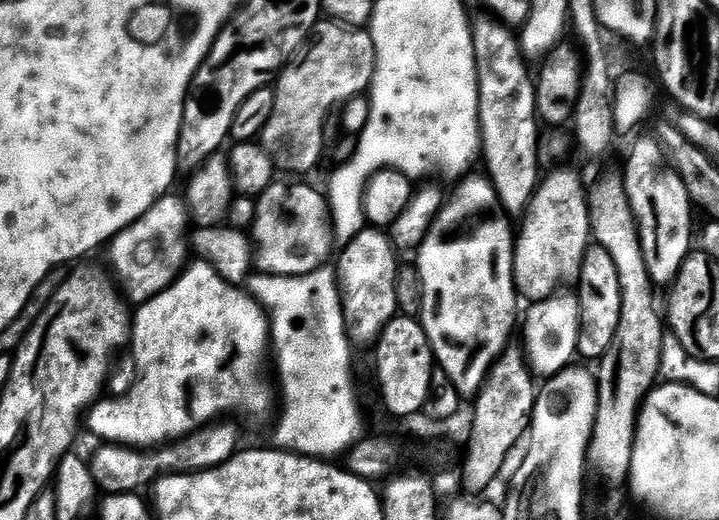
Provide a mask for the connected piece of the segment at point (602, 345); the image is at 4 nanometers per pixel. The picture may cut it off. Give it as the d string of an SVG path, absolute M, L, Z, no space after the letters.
M593 243L586 250L580 279L580 320L578 319L578 352L581 357L585 356L593 362L599 361L610 350L610 346L616 337L618 322L622 314L622 286L618 282L618 266L614 266L614 258L606 254L606 250L598 243Z

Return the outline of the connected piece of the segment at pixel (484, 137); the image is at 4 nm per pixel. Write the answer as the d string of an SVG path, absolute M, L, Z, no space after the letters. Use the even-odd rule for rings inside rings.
M473 19L472 41L479 78L479 118L482 158L495 186L501 207L512 216L521 215L539 187L540 167L536 87L520 51L519 39L499 19Z

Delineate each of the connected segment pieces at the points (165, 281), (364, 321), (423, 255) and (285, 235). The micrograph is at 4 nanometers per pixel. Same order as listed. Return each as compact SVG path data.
M169 194L161 196L153 208L146 210L142 218L112 237L111 271L133 305L145 304L147 300L170 287L172 281L180 275L186 264L184 259L190 255L188 224L190 225L190 213L185 201L181 197L179 200L176 194Z
M366 226L349 244L343 245L344 253L334 264L339 284L341 306L347 324L348 338L353 345L375 345L384 332L384 327L397 315L396 273L398 252L392 241L379 227Z
M507 215L502 218L494 218L492 222L492 228L486 228L486 226L474 226L472 224L472 230L470 230L470 220L464 220L468 222L468 232L466 230L448 230L454 220L458 220L460 216L437 216L433 221L432 226L428 232L428 236L421 242L418 251L415 253L414 263L416 266L416 272L420 275L420 295L418 297L418 303L420 303L420 320L418 316L419 327L424 329L426 338L428 339L428 346L431 355L434 357L435 363L438 365L439 371L446 373L450 378L450 382L454 382L454 386L460 391L461 397L475 398L480 395L480 390L484 386L484 379L488 377L488 371L496 363L498 357L504 355L505 348L509 347L510 341L508 340L512 336L512 327L517 327L518 316L516 320L516 300L518 301L518 293L516 290L516 279L514 278L514 254L516 253L516 236L514 235L514 224L512 228L511 219Z
M273 182L255 203L256 221L252 224L250 236L254 241L254 264L261 273L300 276L318 271L329 263L334 229L323 191L315 192L308 184Z

